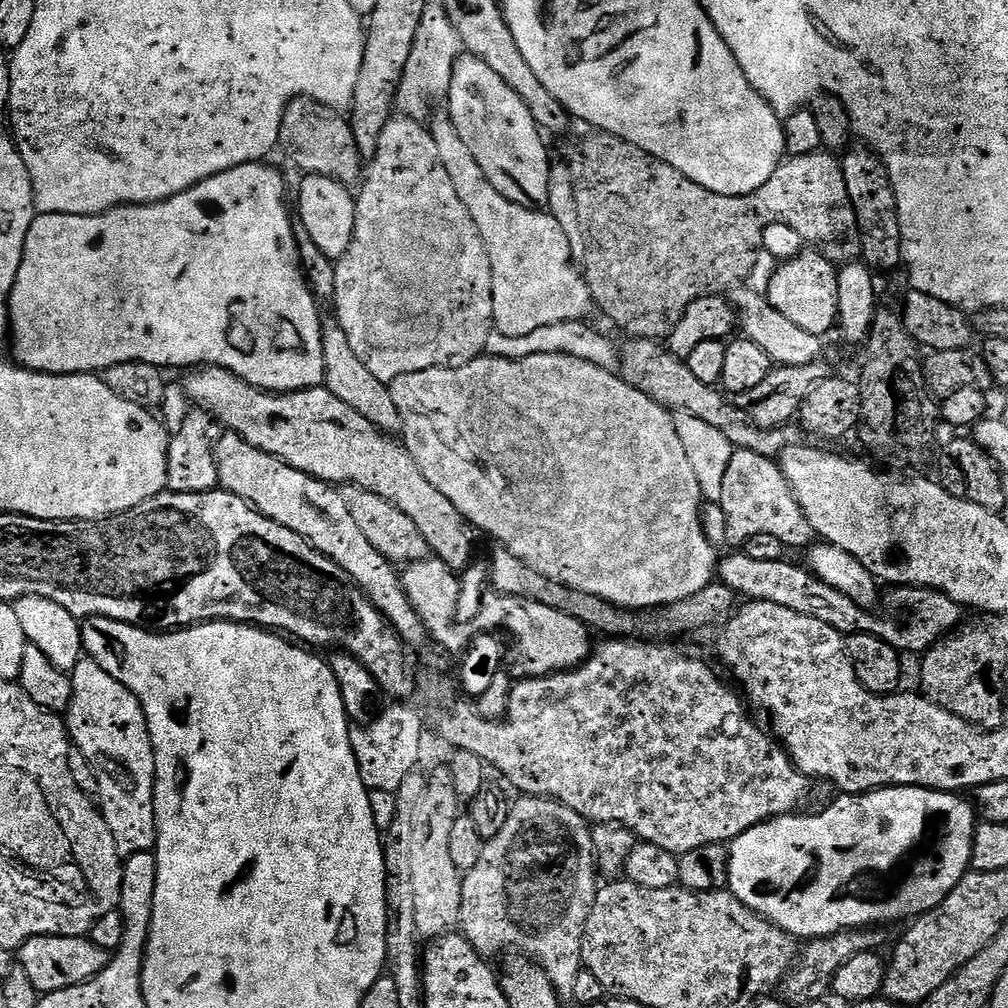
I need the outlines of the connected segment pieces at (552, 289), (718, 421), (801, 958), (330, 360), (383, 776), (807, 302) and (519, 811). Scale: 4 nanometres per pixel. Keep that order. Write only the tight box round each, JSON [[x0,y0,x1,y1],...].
[[430,120,586,338],[620,338,797,458],[782,926,889,1004],[320,314,402,434],[351,702,424,794],[768,250,840,338],[458,795,598,997]]

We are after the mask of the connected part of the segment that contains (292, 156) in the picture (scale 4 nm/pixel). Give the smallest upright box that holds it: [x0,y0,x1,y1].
[278,96,366,186]

